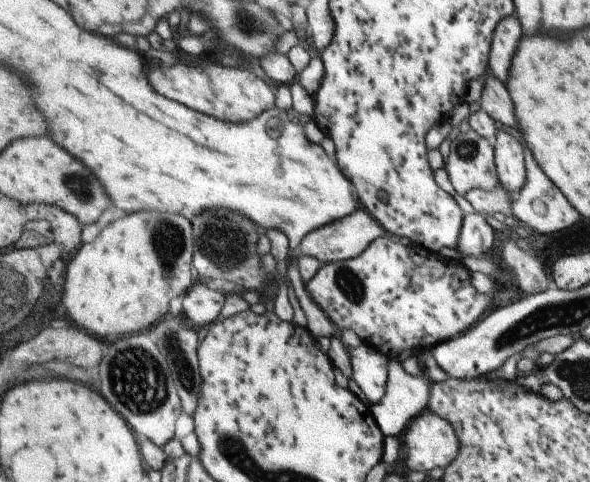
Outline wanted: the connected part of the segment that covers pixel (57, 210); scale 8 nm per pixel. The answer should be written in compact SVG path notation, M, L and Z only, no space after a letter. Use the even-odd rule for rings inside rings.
M53 205L51 214L51 230L55 234L54 243L60 247L61 258L65 258L65 253L77 254L79 246L83 246L82 228L80 220L74 215L65 212L60 207Z

